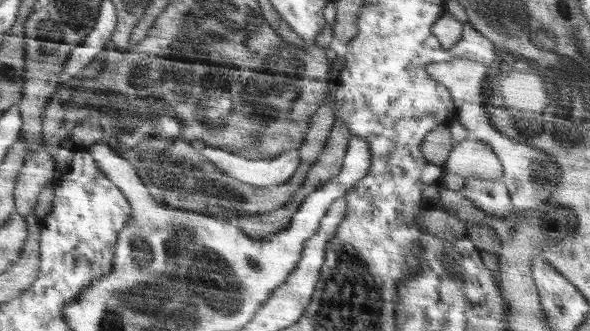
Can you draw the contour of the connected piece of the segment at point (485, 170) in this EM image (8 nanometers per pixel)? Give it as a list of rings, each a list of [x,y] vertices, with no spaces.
[[[470,136],[452,145],[443,171],[447,174],[460,175],[465,181],[469,178],[481,178],[487,182],[495,182],[504,176],[498,156],[493,149]]]

